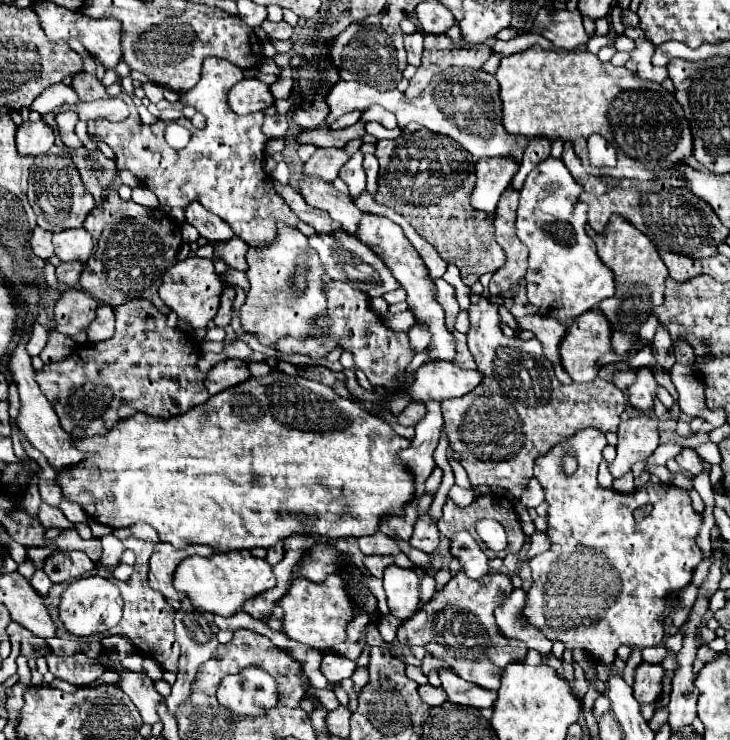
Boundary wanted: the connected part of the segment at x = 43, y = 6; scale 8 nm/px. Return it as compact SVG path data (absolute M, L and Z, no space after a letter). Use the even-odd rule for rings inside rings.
M48 1L34 3L34 5L30 5L30 9L40 17L40 25L46 31L46 35L48 35L50 41L78 39L86 47L86 51L98 63L102 63L106 69L114 69L116 63L120 61L120 21L116 21L116 19L92 19L92 17L84 17L82 13L60 9L58 5L52 5Z

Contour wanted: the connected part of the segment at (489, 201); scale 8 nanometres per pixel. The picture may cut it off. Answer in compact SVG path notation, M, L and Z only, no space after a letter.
M490 157L476 161L476 189L472 193L472 205L486 213L494 213L498 197L510 185L518 171L514 157Z

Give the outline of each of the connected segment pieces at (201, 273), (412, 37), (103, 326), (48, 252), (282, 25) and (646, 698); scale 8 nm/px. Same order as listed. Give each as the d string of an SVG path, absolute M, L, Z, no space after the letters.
M188 257L184 261L178 261L166 275L158 289L160 299L166 307L174 309L180 321L190 325L192 329L206 329L208 321L214 319L220 305L222 295L222 283L218 279L218 273L214 269L214 263L204 257Z
M416 31L416 33L410 33L410 35L404 35L404 47L408 51L408 63L418 67L420 57L422 57L422 33Z
M100 305L96 310L96 319L88 329L88 341L100 343L110 339L115 332L115 315L112 307Z
M40 227L34 229L34 235L30 239L30 245L32 245L32 251L42 257L42 259L50 259L54 255L54 249L52 249L52 233L50 231L44 231Z
M268 19L262 23L262 29L264 29L272 39L290 39L290 37L292 37L292 31L294 31L294 27L288 25L286 21L274 23L274 21L268 21Z
M642 661L636 667L636 675L634 675L634 697L639 703L653 703L658 697L658 693L662 691L660 683L662 683L664 671L660 669L660 665L650 665L646 661Z

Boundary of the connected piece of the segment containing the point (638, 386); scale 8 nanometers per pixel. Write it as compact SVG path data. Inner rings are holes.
M650 367L638 369L636 383L628 387L630 405L634 405L638 409L638 413L642 413L642 415L650 415L654 409L654 399L658 397L656 391L658 391L658 383L652 375L652 369Z

